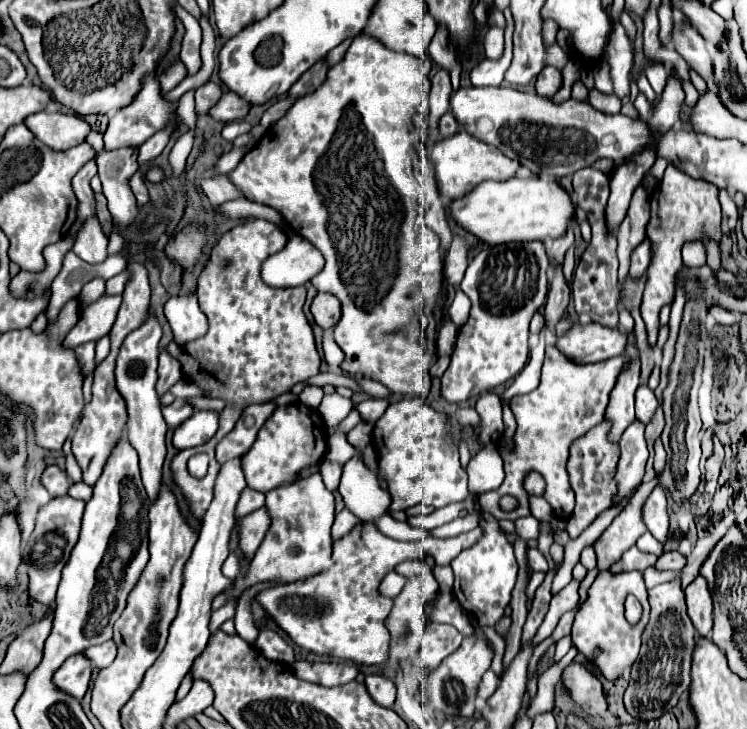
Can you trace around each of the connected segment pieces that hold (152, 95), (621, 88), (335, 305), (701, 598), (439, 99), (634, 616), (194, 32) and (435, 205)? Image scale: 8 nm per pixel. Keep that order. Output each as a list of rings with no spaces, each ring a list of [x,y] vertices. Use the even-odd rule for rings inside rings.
[[[154,72],[142,80],[140,94],[134,98],[134,102],[122,110],[116,112],[116,116],[110,120],[106,132],[104,132],[104,150],[118,150],[124,147],[139,147],[158,130],[162,130],[168,120],[176,114],[178,102],[166,102],[160,98],[160,86],[154,80]]]
[[[614,26],[614,32],[612,32],[608,48],[606,48],[604,62],[610,66],[614,94],[618,98],[628,96],[630,94],[628,72],[632,68],[632,50],[630,50],[630,40],[626,36],[624,26]]]
[[[318,294],[310,306],[310,312],[322,330],[334,328],[340,320],[340,300],[332,294]]]
[[[698,576],[688,588],[686,588],[686,604],[688,604],[688,616],[698,630],[700,636],[708,636],[712,632],[712,596],[708,590],[708,584],[702,576]]]
[[[438,70],[432,76],[432,88],[428,94],[428,108],[430,108],[430,128],[438,128],[438,118],[448,110],[448,96],[452,92],[450,74],[448,70]]]
[[[628,596],[625,600],[625,616],[632,625],[640,620],[642,615],[642,606],[635,597]]]
[[[176,3],[175,12],[176,16],[182,21],[185,27],[180,58],[186,66],[188,76],[190,76],[195,74],[202,65],[200,56],[202,30],[197,19],[185,11],[178,3]]]
[[[426,176],[426,198],[422,202],[422,214],[424,214],[424,226],[434,230],[440,238],[440,248],[442,254],[448,254],[450,242],[452,242],[452,234],[448,228],[448,218],[446,218],[446,210],[444,210],[444,202],[438,196],[438,188],[434,186],[434,176]]]

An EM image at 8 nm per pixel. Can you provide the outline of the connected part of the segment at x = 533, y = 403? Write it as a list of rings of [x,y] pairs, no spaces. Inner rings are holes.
[[[546,346],[546,358],[542,366],[540,386],[528,394],[514,396],[510,400],[510,408],[514,412],[518,430],[514,434],[514,450],[508,450],[504,440],[500,446],[500,456],[504,460],[506,478],[498,490],[486,492],[480,496],[480,508],[486,512],[494,512],[498,520],[516,520],[528,514],[528,498],[522,496],[522,474],[536,470],[546,476],[546,502],[552,506],[552,512],[560,520],[568,520],[574,510],[574,492],[570,488],[570,478],[566,472],[568,448],[570,444],[586,430],[590,430],[598,420],[604,418],[604,410],[608,406],[608,396],[614,388],[614,380],[618,372],[622,372],[622,356],[610,358],[598,364],[574,364],[566,356],[562,356],[554,346]],[[502,496],[514,496],[518,500],[518,508],[512,512],[504,512],[500,508]]]

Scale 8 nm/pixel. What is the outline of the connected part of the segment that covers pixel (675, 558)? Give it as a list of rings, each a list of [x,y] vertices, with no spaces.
[[[666,552],[658,558],[658,562],[654,564],[656,570],[676,570],[676,566],[684,566],[686,558],[680,552]]]

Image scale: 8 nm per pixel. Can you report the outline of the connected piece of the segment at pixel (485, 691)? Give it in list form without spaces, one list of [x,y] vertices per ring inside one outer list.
[[[488,670],[484,676],[482,676],[482,682],[480,682],[480,688],[478,688],[476,696],[476,712],[480,713],[482,709],[482,704],[486,703],[486,698],[496,690],[498,686],[498,676],[494,674],[494,670]]]

